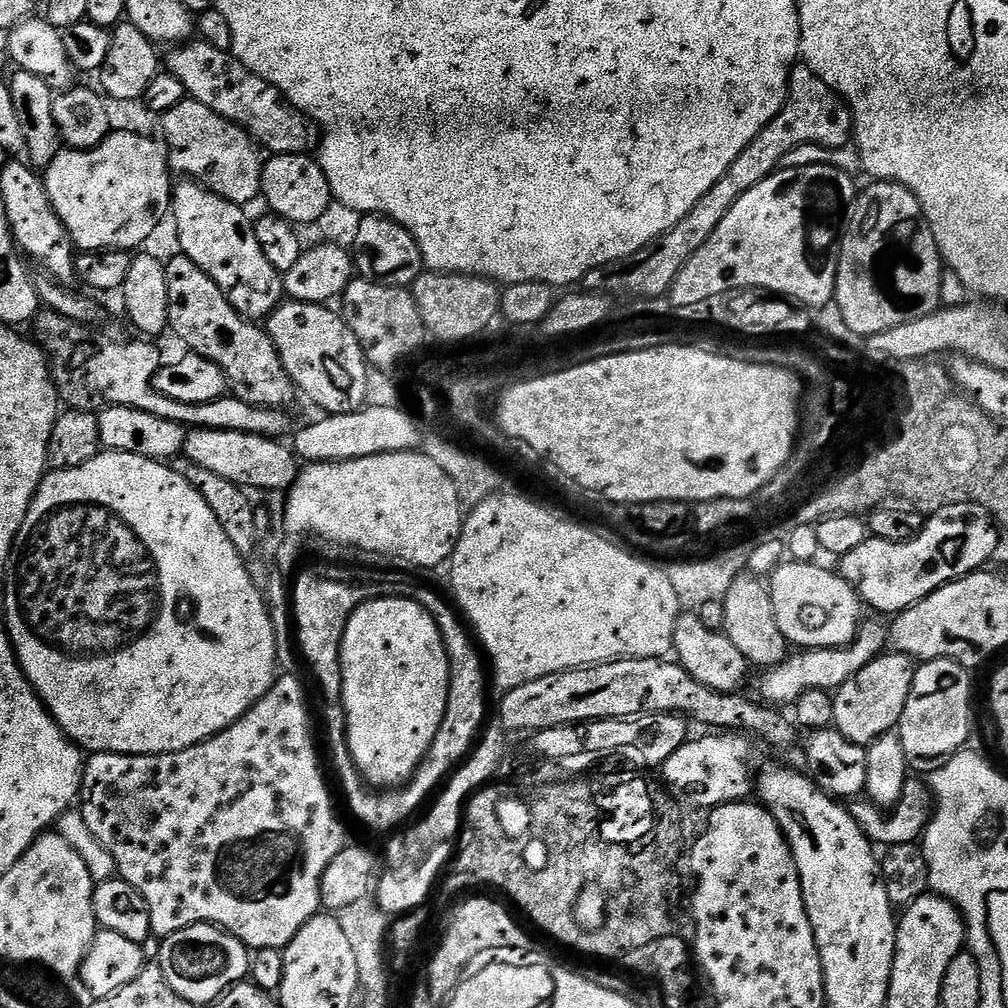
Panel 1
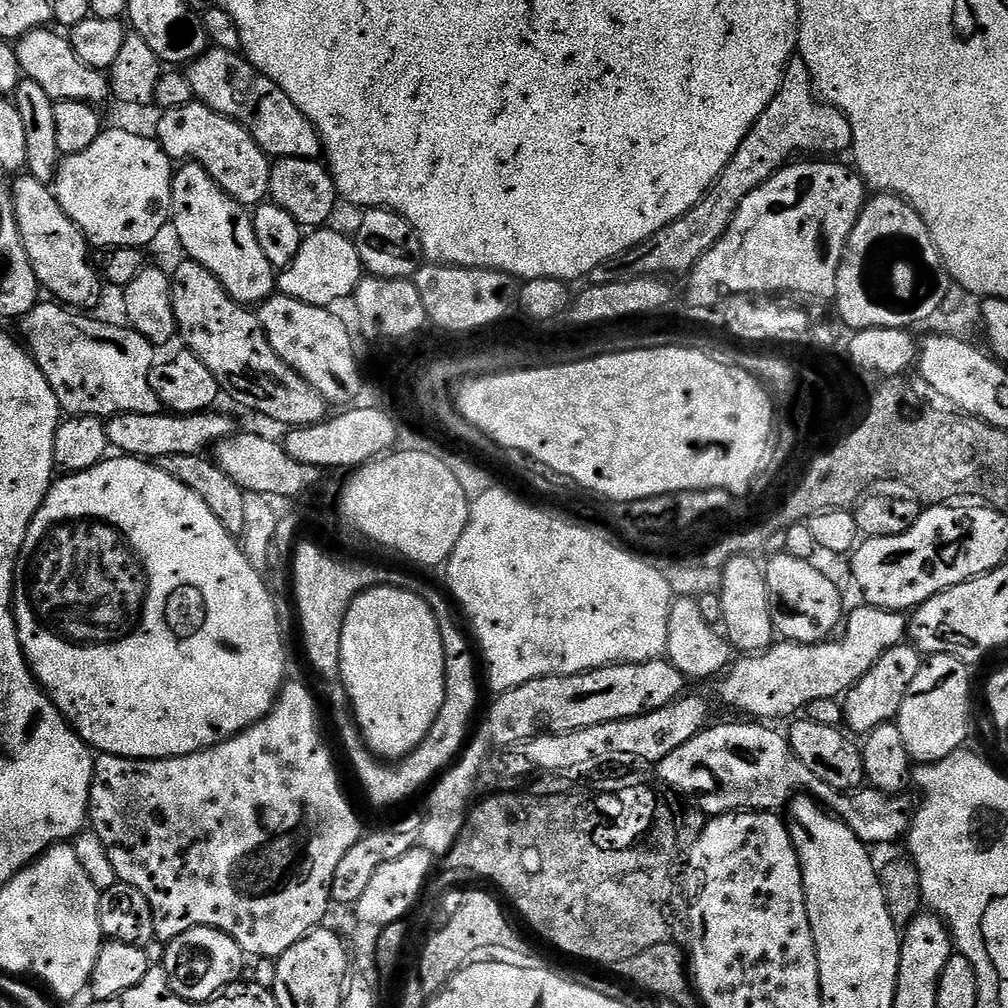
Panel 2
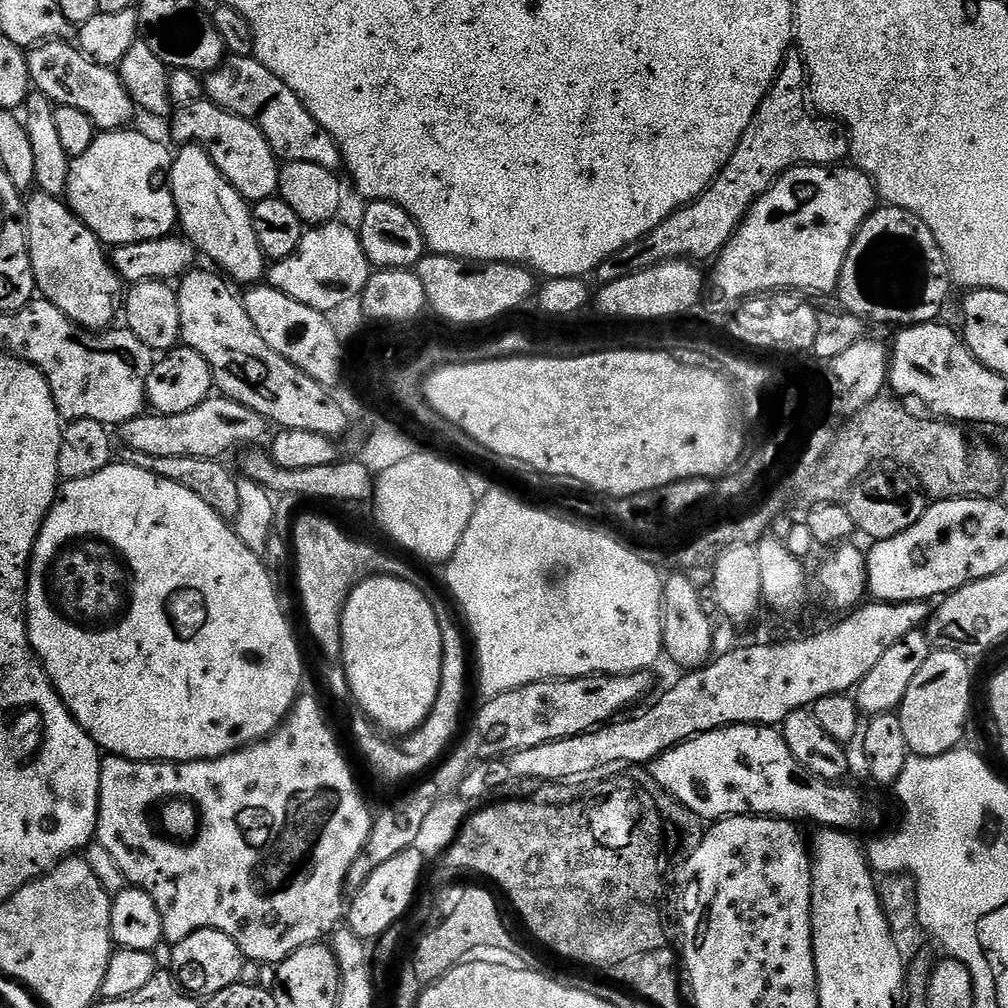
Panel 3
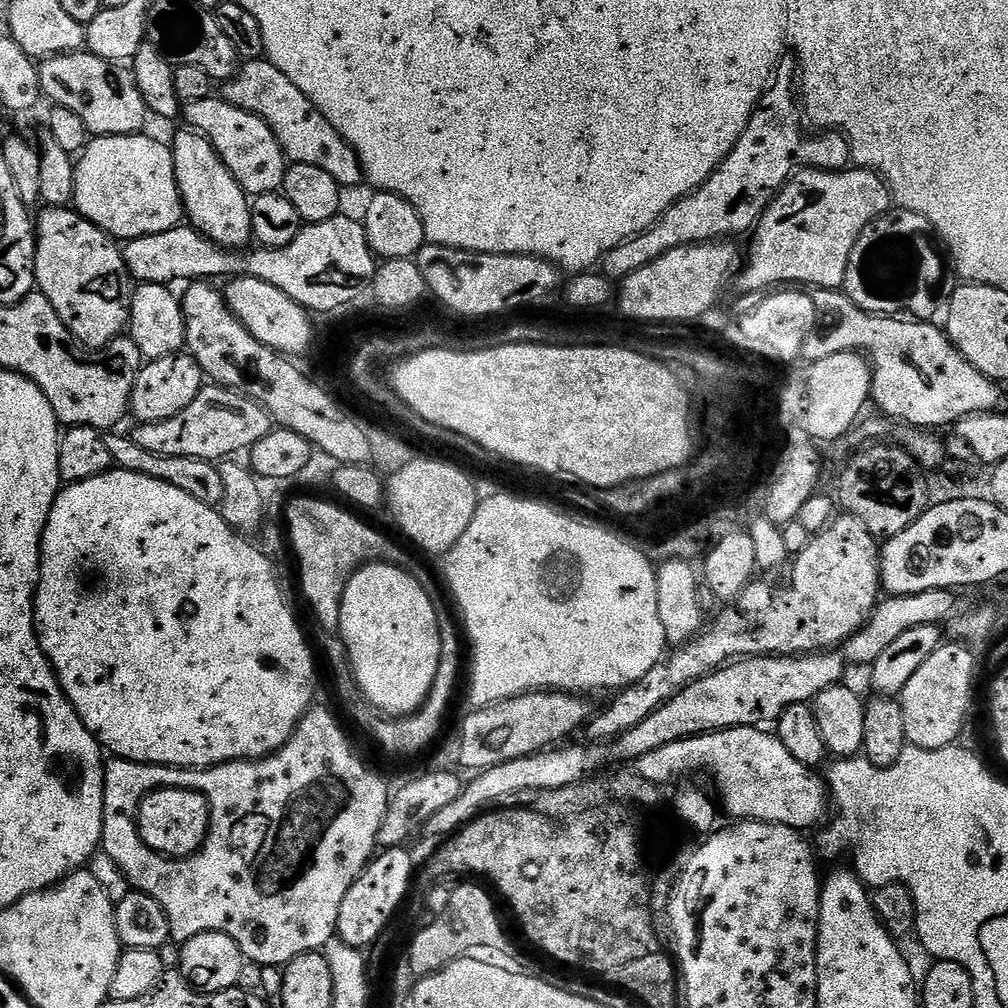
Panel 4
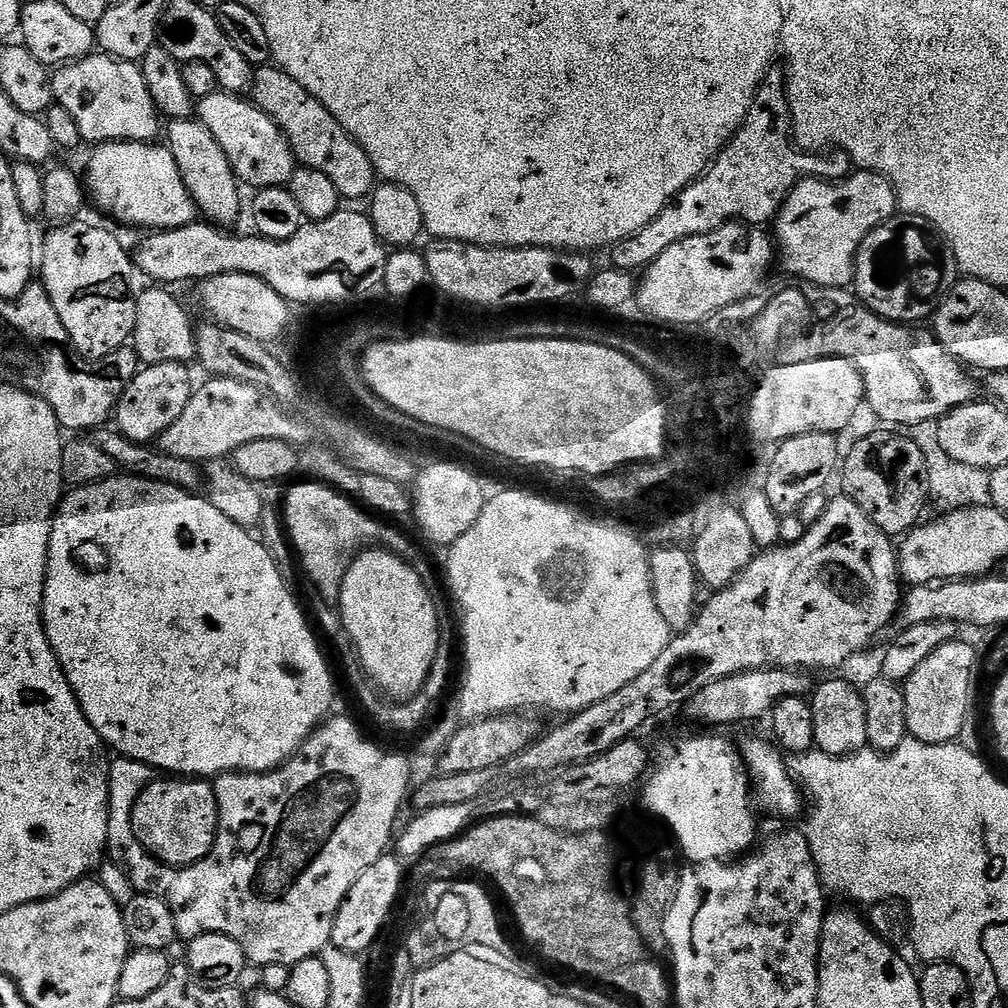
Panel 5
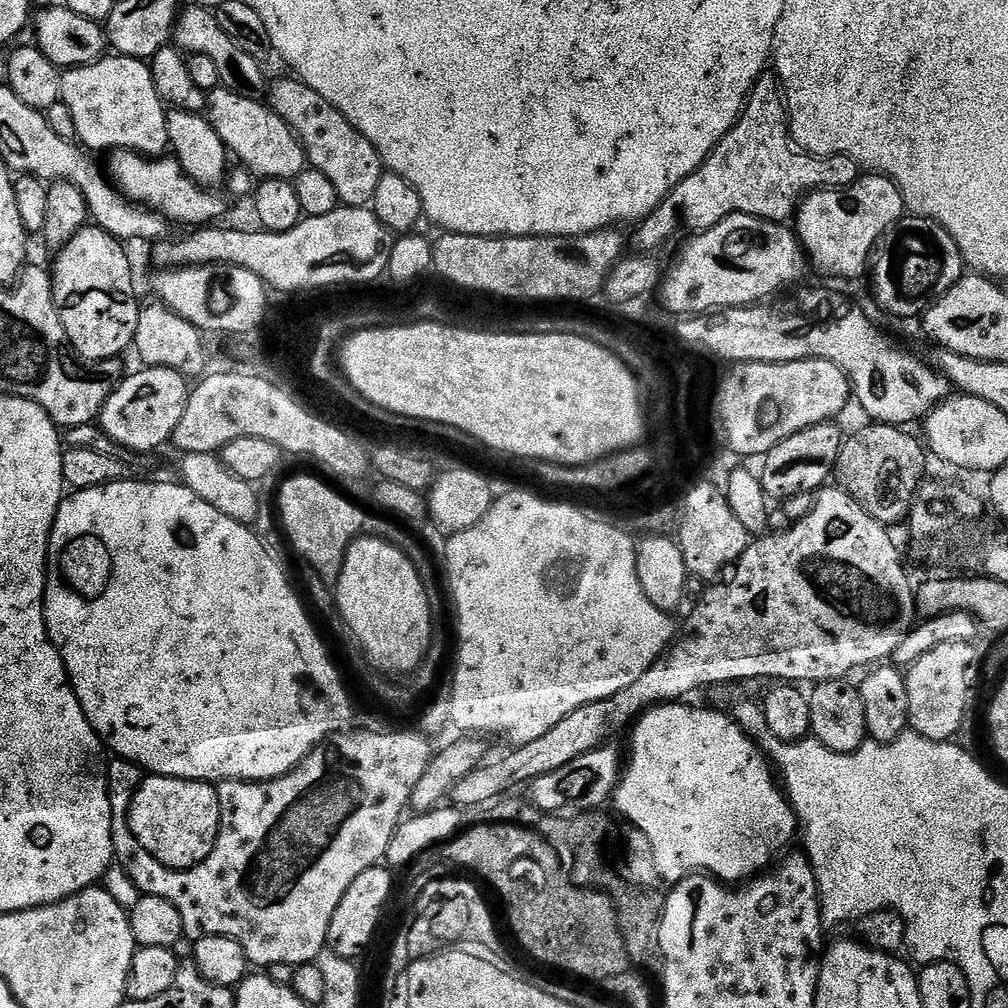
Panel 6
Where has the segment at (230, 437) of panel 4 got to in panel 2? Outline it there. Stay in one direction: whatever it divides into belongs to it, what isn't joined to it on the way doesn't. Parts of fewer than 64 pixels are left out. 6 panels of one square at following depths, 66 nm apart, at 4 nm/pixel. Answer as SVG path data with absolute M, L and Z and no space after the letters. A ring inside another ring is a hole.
M224 412L191 414L122 414L107 421L108 443L117 453L155 462L166 454L200 454L238 431L236 420Z

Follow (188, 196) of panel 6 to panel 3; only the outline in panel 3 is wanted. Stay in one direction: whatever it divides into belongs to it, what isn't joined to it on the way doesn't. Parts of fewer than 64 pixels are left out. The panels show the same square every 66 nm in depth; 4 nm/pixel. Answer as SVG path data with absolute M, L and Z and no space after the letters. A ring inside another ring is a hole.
M135 130L101 131L90 150L69 163L66 203L105 246L171 236L178 224L168 185L172 158L169 145L159 145Z

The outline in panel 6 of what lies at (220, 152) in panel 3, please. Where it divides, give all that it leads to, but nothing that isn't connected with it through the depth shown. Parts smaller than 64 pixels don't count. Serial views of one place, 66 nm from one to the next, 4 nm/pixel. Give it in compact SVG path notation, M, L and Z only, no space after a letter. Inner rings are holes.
M219 86L208 93L206 115L214 130L218 130L218 138L222 138L235 163L237 160L240 163L237 165L252 177L261 181L280 179L292 182L299 172L304 171L306 161L300 139L267 103L242 98L242 94L234 94L234 90Z

